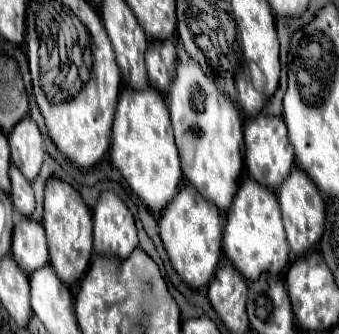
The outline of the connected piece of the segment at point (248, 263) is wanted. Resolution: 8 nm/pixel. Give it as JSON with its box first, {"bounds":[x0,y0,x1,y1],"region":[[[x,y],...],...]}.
{"bounds":[223,177,289,281],"region":[[[251,177],[241,181],[233,197],[233,205],[227,213],[227,225],[223,229],[223,251],[233,267],[251,281],[259,279],[263,273],[281,273],[289,261],[289,243],[285,241],[277,195],[263,185],[257,185]]]}

